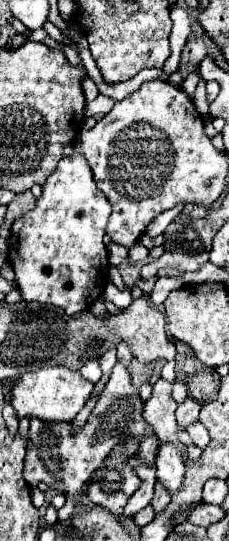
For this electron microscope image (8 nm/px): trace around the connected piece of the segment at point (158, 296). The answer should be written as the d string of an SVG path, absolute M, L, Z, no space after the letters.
M162 276L156 280L154 290L150 292L150 302L152 304L164 304L164 300L168 298L168 294L180 286L184 286L186 280L184 278L170 278L170 276Z

